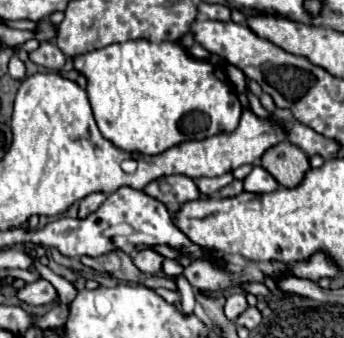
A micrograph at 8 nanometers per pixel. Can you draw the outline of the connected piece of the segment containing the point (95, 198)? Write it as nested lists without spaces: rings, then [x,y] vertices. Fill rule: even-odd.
[[[90,193],[88,197],[84,197],[82,201],[80,201],[80,209],[78,209],[78,219],[84,219],[84,217],[88,217],[90,213],[94,213],[100,205],[102,205],[102,201],[106,199],[106,195],[104,193]]]

